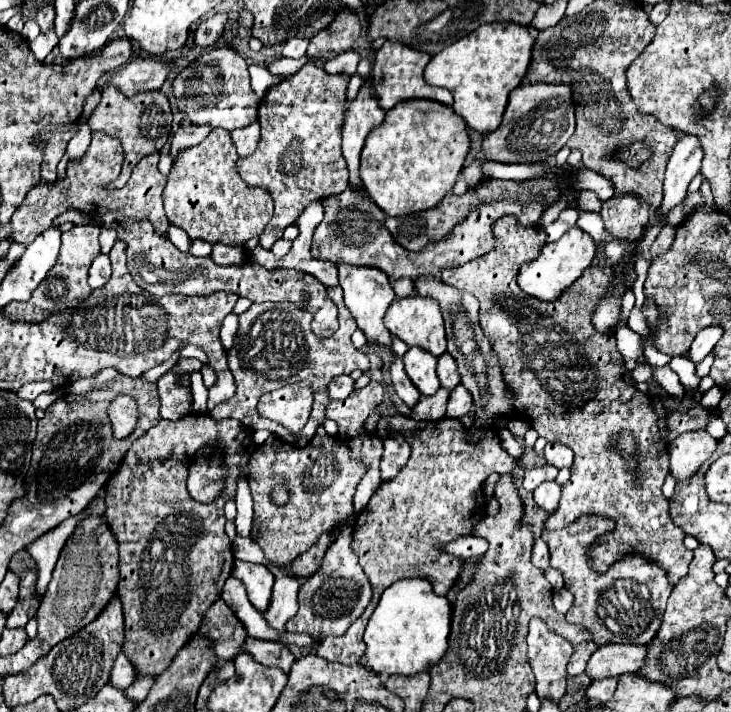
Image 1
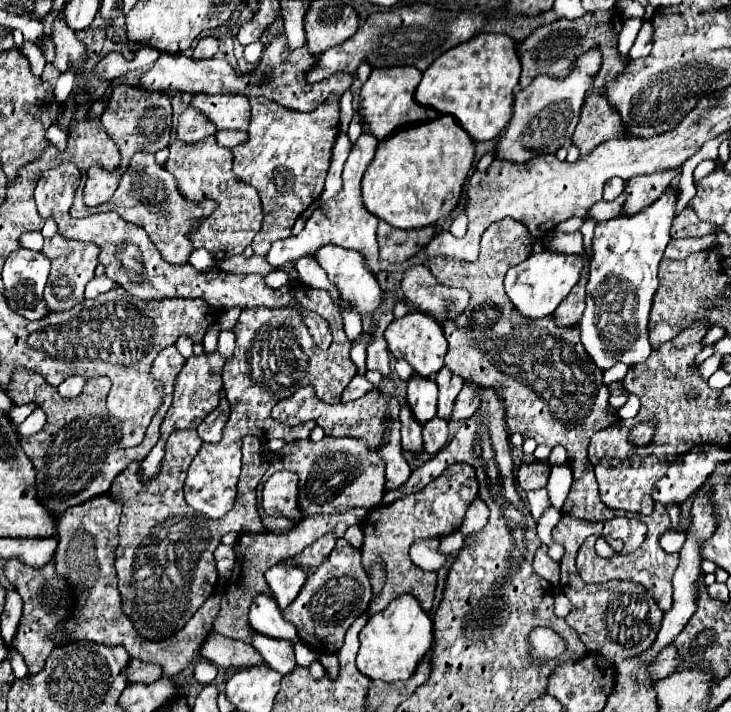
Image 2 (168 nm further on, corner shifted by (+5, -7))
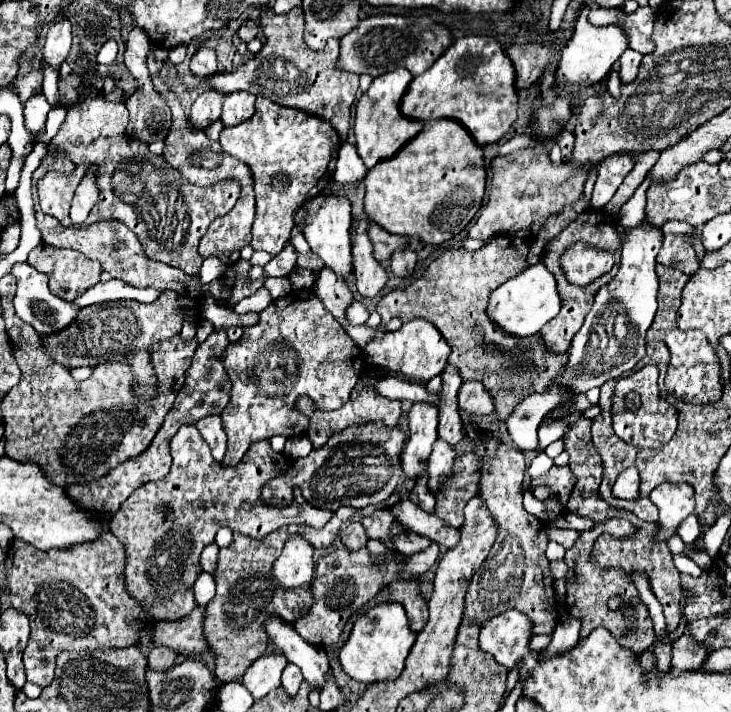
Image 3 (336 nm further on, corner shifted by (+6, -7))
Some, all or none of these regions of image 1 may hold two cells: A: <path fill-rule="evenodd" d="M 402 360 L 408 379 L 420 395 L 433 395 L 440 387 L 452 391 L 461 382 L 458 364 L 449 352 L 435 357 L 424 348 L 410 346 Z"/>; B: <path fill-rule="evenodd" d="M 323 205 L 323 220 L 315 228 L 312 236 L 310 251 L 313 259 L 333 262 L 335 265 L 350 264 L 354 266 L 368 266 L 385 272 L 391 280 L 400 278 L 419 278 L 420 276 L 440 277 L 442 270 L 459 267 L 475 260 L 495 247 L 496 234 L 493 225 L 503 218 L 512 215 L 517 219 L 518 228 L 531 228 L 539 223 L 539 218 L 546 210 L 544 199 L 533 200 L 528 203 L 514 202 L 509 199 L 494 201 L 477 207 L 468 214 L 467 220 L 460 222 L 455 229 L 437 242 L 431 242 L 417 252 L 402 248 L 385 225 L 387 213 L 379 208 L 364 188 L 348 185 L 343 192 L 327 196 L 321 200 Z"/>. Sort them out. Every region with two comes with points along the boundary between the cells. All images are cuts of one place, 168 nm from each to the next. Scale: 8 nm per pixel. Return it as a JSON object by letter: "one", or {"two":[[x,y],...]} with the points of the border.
{"A":{"two":[[438,357],[435,372],[441,386]]},"B":"one"}

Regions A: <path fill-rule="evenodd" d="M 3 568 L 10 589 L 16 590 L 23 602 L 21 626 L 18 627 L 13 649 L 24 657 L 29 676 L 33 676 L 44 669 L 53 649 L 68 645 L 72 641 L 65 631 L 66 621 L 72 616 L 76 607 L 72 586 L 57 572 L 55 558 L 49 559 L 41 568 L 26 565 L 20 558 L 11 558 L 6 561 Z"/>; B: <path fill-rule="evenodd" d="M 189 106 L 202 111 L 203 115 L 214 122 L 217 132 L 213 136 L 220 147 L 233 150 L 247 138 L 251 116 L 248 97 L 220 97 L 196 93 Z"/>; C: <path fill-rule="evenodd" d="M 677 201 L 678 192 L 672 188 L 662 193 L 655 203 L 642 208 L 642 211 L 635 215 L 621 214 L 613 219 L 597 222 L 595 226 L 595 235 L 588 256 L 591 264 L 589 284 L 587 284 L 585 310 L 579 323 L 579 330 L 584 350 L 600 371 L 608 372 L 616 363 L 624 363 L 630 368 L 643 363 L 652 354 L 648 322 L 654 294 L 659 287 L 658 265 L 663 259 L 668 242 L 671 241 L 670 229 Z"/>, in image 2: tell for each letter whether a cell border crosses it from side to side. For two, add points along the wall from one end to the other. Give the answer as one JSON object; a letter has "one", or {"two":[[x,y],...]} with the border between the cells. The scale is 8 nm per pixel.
{"A":"one","B":{"two":[[217,130],[229,128],[246,132]]},"C":"one"}

